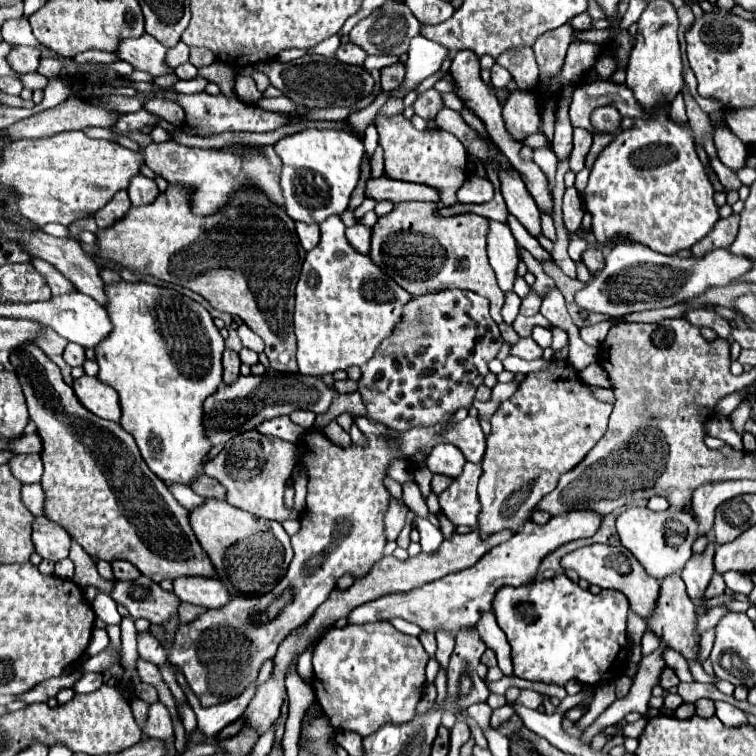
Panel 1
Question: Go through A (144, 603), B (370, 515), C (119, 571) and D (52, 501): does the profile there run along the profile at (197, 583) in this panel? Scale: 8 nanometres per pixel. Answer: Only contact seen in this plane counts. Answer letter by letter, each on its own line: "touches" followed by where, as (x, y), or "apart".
A: touches (176, 596)
B: touches (220, 607)
C: apart
D: touches (196, 576)

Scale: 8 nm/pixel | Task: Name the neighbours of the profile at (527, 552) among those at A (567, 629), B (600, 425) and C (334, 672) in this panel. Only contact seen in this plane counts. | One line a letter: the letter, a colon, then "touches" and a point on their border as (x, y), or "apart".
A: touches (510, 586)
B: touches (522, 527)
C: touches (368, 622)

